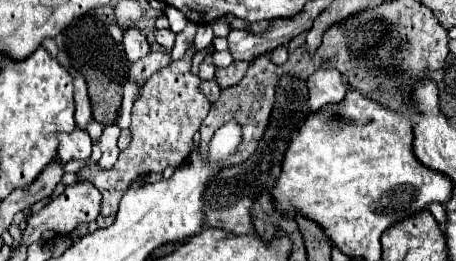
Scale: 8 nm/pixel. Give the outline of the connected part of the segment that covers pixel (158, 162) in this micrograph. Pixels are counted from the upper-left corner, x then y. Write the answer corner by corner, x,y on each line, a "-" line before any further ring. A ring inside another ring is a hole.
194,46
178,62
170,62
166,68
158,70
140,90
140,96
132,108
132,146
122,150
118,162
110,170
102,170
98,162
90,162
80,168
78,182
92,182
102,192
102,216
116,216
118,202
130,184
144,174
164,172
166,166
180,166
192,152
192,138
198,132
202,118
210,110
208,96
200,90
200,78
190,74
190,62

